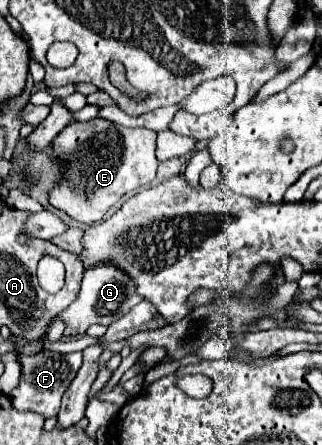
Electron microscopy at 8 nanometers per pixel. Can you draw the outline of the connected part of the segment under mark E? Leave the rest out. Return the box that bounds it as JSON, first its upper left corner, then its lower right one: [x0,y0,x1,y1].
[49,116,159,224]

